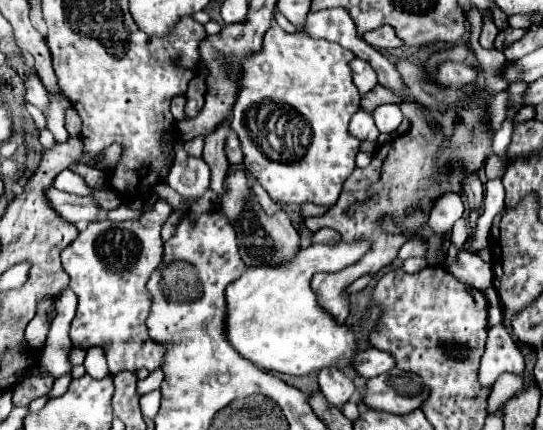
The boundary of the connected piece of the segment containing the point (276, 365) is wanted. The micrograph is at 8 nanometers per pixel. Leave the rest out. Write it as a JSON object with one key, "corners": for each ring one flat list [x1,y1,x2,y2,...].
{"corners":[[340,241,338,245,310,245,300,249,294,259,282,263,282,267,248,267,242,277,226,289,226,333,234,349,256,367,264,367,272,373,304,377,326,367,350,373,360,393,358,405,362,407,366,381,358,381,354,371,354,355,358,349,356,333,348,323,338,323,318,305,316,295,310,289,310,279,318,271,338,271,342,267,340,261,344,261,344,267,356,263,368,249,368,241,354,241,350,245,346,241]]}

